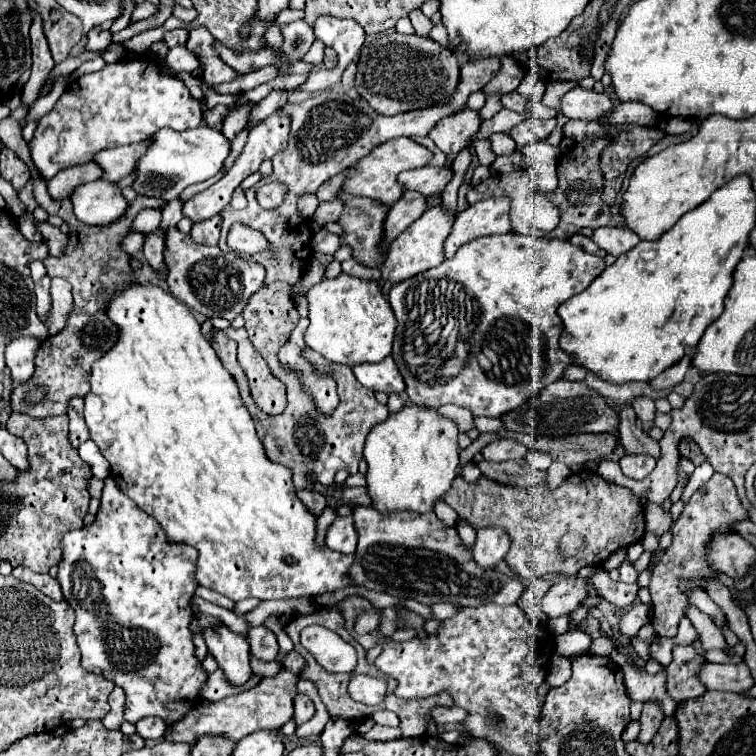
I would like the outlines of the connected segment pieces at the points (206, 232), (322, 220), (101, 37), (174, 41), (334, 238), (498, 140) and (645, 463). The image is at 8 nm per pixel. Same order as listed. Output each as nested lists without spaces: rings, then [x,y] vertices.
[[[215,215],[203,223],[195,223],[191,227],[191,239],[201,245],[217,245],[221,233],[221,217]]]
[[[335,199],[331,203],[321,203],[315,211],[315,223],[321,227],[327,223],[337,223],[341,215],[343,215],[343,201],[341,199]]]
[[[93,27],[87,33],[87,51],[97,51],[97,49],[105,49],[111,45],[111,31],[105,31],[101,27]]]
[[[175,29],[167,31],[163,35],[163,41],[166,43],[168,48],[185,45],[187,39],[189,39],[189,31],[187,31],[187,29]]]
[[[321,229],[321,231],[315,233],[313,239],[311,239],[311,249],[313,249],[313,253],[329,253],[329,255],[333,255],[339,247],[341,247],[339,235],[329,233],[327,229]]]
[[[493,133],[491,135],[491,151],[499,157],[499,155],[511,155],[513,151],[515,151],[515,145],[513,145],[515,141],[513,139],[505,139],[505,137],[501,137],[501,133]]]
[[[625,455],[621,457],[621,471],[629,479],[645,479],[655,469],[655,463],[651,455]]]

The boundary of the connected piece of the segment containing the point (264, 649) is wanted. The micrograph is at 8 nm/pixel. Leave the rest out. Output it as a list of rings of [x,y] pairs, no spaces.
[[[263,625],[249,629],[249,645],[251,645],[251,653],[263,661],[273,661],[279,651],[275,633]]]

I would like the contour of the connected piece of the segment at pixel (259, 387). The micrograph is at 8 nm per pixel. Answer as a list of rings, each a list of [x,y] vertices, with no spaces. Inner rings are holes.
[[[229,327],[229,329],[225,329],[225,333],[227,333],[227,337],[237,341],[237,359],[249,379],[249,389],[251,389],[253,397],[257,401],[263,401],[263,403],[255,403],[255,405],[263,413],[281,413],[287,405],[285,385],[271,375],[265,359],[251,345],[248,333],[243,327],[241,329]]]

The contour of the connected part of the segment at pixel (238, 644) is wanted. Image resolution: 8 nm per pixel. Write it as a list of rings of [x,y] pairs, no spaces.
[[[225,625],[207,629],[205,643],[209,653],[215,657],[219,669],[231,685],[243,685],[251,677],[249,667],[249,645],[243,637],[229,631]]]

